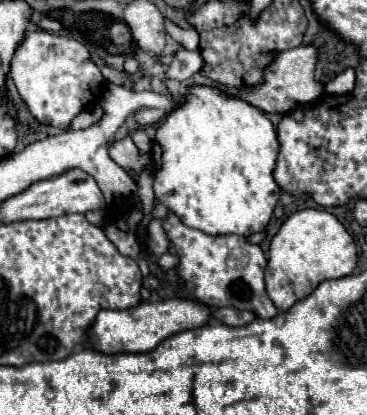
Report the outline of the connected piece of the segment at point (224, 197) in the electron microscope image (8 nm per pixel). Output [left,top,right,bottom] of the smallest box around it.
[151,86,281,236]

